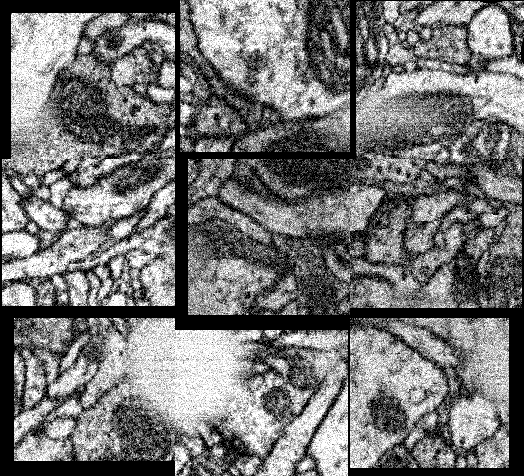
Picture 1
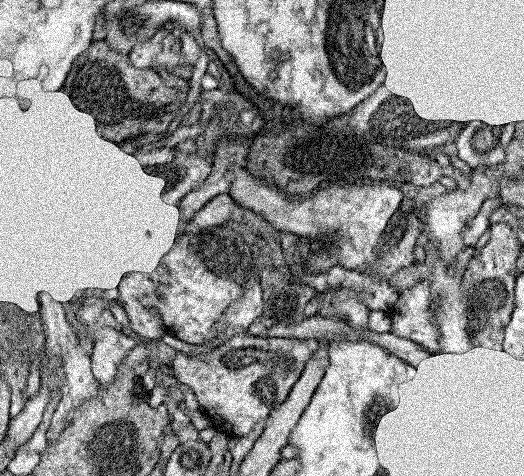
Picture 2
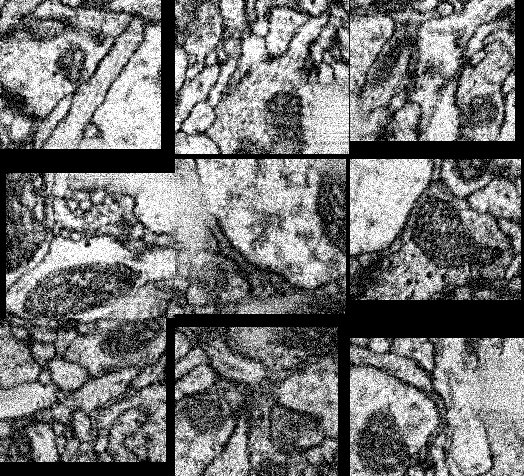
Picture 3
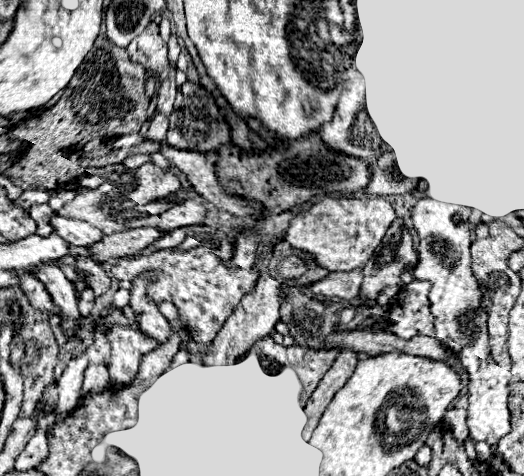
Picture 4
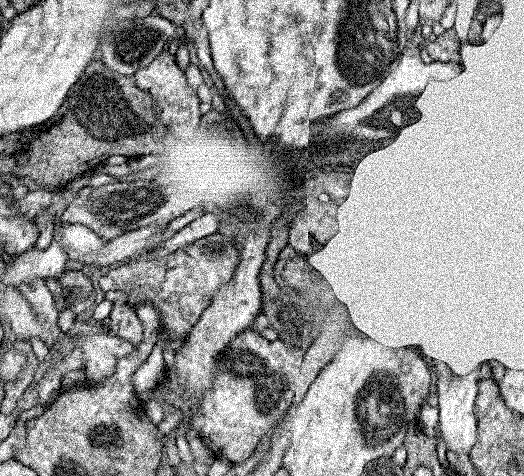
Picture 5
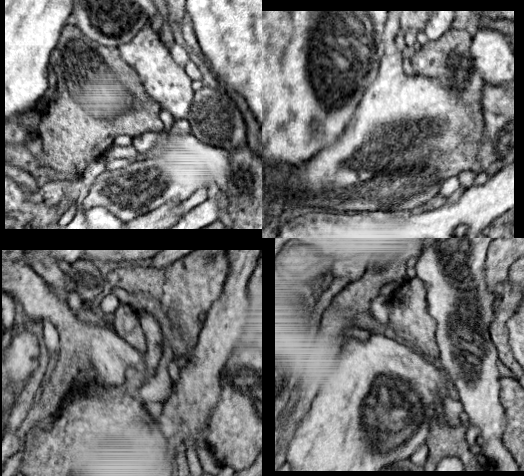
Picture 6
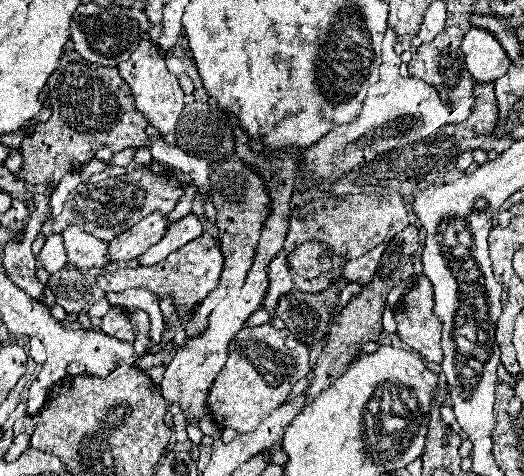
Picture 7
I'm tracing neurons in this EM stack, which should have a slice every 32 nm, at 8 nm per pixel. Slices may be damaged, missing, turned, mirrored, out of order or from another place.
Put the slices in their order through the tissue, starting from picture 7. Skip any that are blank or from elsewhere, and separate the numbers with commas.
7, 6, 5, 4, 3, 2, 1

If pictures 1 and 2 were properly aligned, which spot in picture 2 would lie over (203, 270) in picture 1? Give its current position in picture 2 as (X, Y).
(174, 285)

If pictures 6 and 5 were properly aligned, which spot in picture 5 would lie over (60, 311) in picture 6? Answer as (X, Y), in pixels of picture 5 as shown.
(49, 331)

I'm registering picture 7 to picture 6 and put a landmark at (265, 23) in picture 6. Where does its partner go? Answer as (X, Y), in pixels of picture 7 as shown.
(274, 28)

